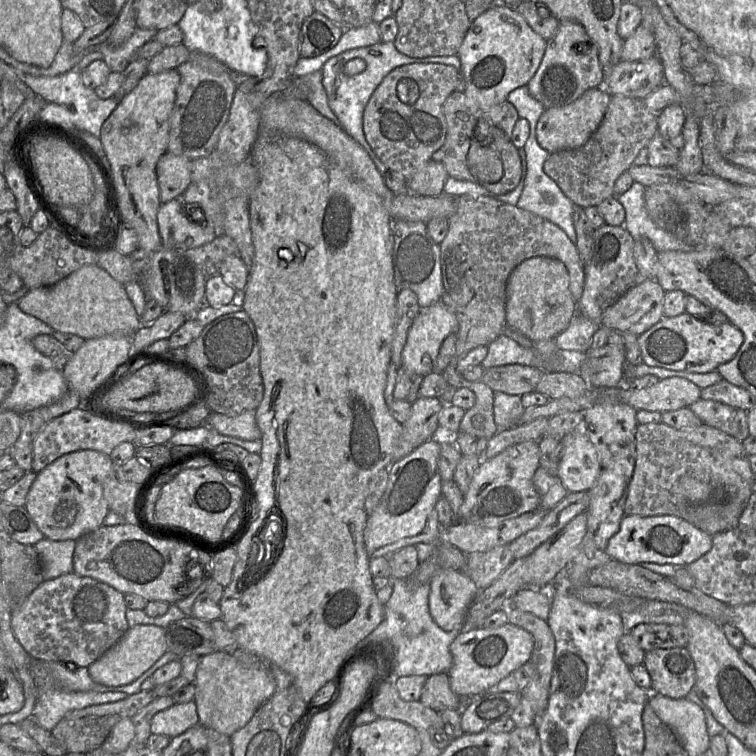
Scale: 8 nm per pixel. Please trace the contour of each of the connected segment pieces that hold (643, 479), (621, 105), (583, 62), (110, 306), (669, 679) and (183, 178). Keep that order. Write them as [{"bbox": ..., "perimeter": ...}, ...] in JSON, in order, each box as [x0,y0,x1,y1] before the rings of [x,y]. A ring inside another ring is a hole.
[{"bbox":[625,423,753,520],"perimeter":[[[664,423],[638,424],[636,461],[628,485],[625,515],[672,515],[684,520],[689,508],[708,500],[748,505],[753,476],[742,442],[707,425],[676,429]]]},{"bbox":[543,95,658,209],"perimeter":[[[612,95],[605,115],[597,130],[581,147],[560,150],[550,154],[543,164],[544,172],[559,186],[575,206],[584,209],[597,207],[602,201],[614,195],[616,180],[633,165],[639,152],[646,148],[657,133],[658,115],[651,112],[643,100]]]},{"bbox":[526,20,604,110],"perimeter":[[[564,20],[554,36],[547,40],[541,63],[526,87],[529,94],[547,110],[570,104],[587,90],[602,87],[604,83],[597,46],[580,23]]]},{"bbox":[16,264,142,340],"perimeter":[[[98,264],[84,265],[52,286],[31,289],[16,304],[25,314],[40,319],[55,331],[75,334],[84,340],[105,335],[133,335],[142,326],[141,317],[136,313],[124,284],[115,280]]]},{"bbox":[643,647,695,699],"perimeter":[[[686,647],[653,649],[646,652],[643,665],[651,677],[651,690],[656,694],[672,699],[681,699],[685,698],[691,690],[694,690],[695,667]]]},{"bbox":[156,151,193,203],"perimeter":[[[168,151],[160,157],[156,175],[161,203],[179,197],[189,186],[193,160]]]}]

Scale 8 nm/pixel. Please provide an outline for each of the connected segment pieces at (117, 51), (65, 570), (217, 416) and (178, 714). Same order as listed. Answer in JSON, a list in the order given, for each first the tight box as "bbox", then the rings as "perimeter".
[{"bbox":[94,28,157,73],"perimeter":[[[136,28],[128,40],[120,47],[108,46],[105,41],[96,46],[94,50],[103,54],[103,60],[111,71],[122,73],[137,50],[153,39],[157,32],[155,29]]]},{"bbox":[33,539,74,580],"perimeter":[[[42,539],[33,548],[42,564],[44,580],[52,580],[73,572],[74,540],[54,541]]]},{"bbox":[204,410,261,441],"perimeter":[[[255,410],[245,411],[237,416],[210,412],[204,425],[214,428],[222,435],[242,440],[254,441],[261,437],[261,431],[256,423]]]},{"bbox":[150,701,199,738],"perimeter":[[[194,701],[175,704],[156,714],[150,723],[151,734],[174,738],[189,728],[199,724],[197,707]]]}]

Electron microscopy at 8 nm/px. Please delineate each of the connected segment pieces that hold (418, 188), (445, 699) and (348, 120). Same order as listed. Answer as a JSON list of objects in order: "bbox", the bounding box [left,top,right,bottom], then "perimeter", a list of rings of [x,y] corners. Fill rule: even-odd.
[{"bbox":[408,159,449,196],"perimeter":[[[431,159],[408,181],[409,192],[423,196],[437,196],[444,190],[449,174],[442,161]]]},{"bbox":[419,673,461,711],"perimeter":[[[437,673],[427,677],[419,701],[435,711],[457,710],[461,697],[455,694],[447,673]]]},{"bbox":[321,41,461,174],"perimeter":[[[380,41],[374,45],[344,51],[328,59],[321,69],[323,75],[322,83],[327,93],[328,104],[333,113],[337,116],[339,125],[367,151],[377,169],[382,174],[390,170],[388,170],[377,157],[365,138],[363,131],[364,109],[374,90],[391,70],[404,64],[430,62],[452,65],[458,70],[461,69],[461,61],[458,54],[421,58],[409,57],[399,52],[393,41]],[[353,58],[363,59],[366,63],[366,67],[361,73],[349,76],[344,72],[344,65]]]}]

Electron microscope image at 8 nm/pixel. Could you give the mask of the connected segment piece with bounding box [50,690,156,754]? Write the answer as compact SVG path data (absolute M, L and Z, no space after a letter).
M141 690L126 699L90 706L67 714L50 732L66 749L68 754L88 754L104 744L113 727L125 718L132 718L142 708L156 699L153 690Z

